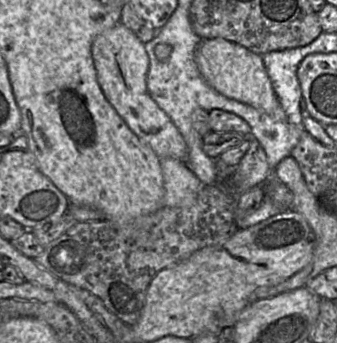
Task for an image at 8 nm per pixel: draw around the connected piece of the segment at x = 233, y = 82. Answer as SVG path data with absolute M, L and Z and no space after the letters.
M224 38L202 39L195 59L206 81L223 95L262 109L275 121L286 122L287 117L273 89L261 54Z

